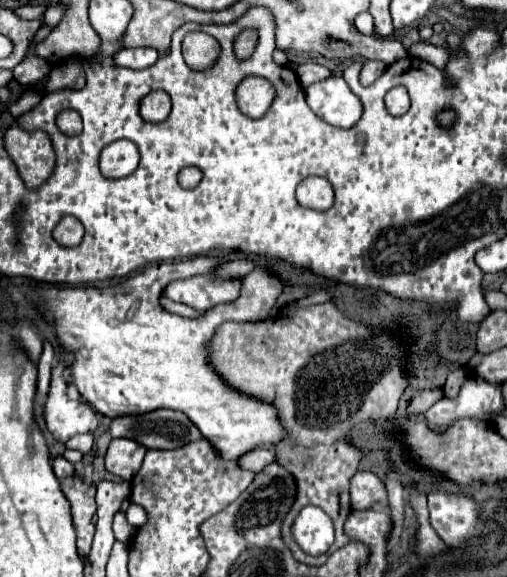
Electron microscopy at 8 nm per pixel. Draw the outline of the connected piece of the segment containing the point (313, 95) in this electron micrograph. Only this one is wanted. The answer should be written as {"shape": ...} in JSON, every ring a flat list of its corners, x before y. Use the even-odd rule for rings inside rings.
{"shape":[[340,75,306,87,306,103,320,119,342,129,352,127,362,115,360,99]]}

